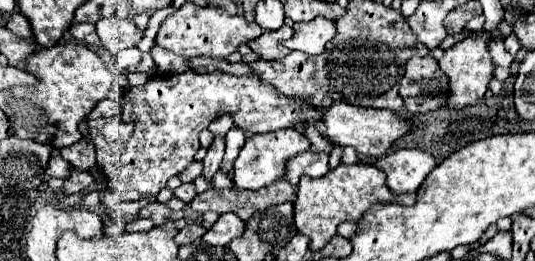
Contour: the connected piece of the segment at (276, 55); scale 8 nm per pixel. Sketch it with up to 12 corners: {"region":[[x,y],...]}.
{"region":[[283,26],[263,32],[249,42],[261,60],[279,60],[289,54],[283,40],[293,30]]}

